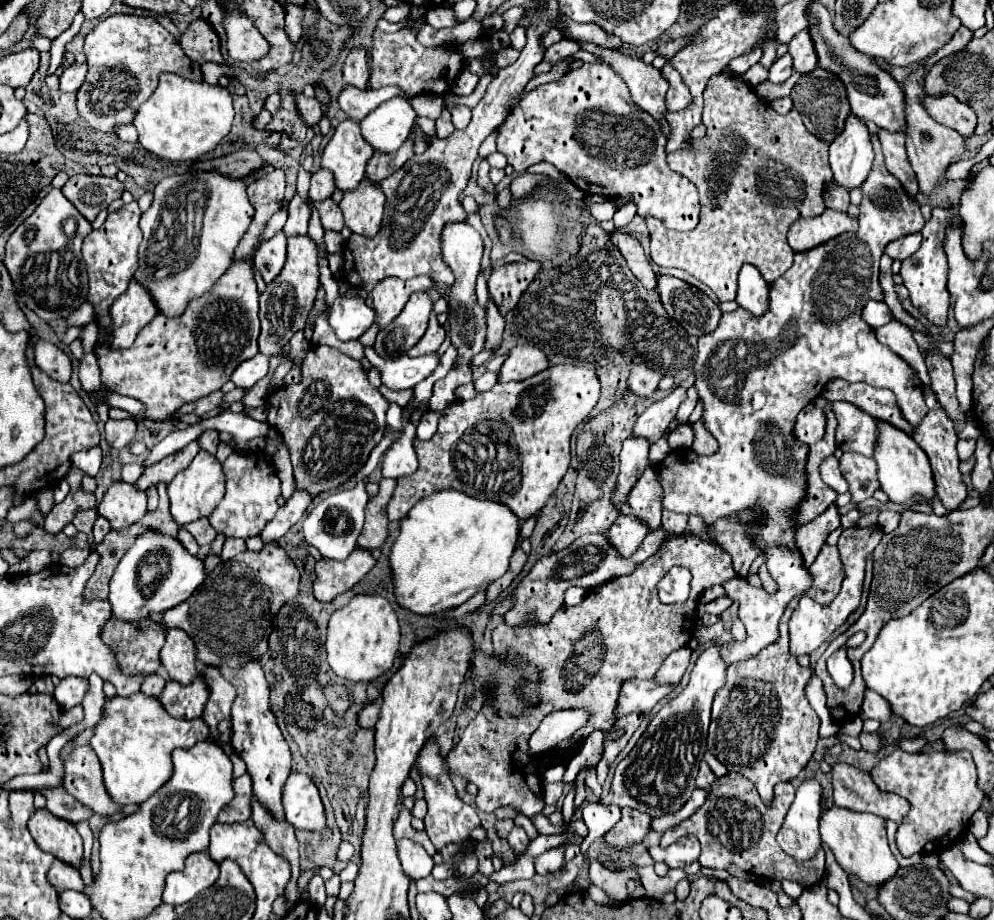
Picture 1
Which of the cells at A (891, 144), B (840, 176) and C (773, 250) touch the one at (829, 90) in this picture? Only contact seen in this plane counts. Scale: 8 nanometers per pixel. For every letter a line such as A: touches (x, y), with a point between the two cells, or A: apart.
A: apart
B: touches (843, 128)
C: touches (807, 127)

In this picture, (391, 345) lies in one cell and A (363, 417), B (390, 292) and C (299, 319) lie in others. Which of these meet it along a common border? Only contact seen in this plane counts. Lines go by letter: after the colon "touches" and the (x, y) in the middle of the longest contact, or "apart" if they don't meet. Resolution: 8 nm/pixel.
A: apart
B: touches (404, 305)
C: apart

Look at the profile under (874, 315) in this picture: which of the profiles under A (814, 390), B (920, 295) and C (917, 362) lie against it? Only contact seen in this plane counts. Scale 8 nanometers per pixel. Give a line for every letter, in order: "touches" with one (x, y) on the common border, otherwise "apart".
A: touches (862, 310)
B: apart
C: touches (884, 324)

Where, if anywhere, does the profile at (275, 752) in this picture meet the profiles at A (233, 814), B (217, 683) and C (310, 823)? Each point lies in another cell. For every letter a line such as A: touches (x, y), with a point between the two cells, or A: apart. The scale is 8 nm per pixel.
A: touches (252, 782)
B: touches (234, 690)
C: touches (282, 797)

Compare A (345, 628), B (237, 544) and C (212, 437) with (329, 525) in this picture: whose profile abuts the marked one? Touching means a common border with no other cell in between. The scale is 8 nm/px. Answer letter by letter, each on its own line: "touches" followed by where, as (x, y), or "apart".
A: apart
B: apart
C: apart

